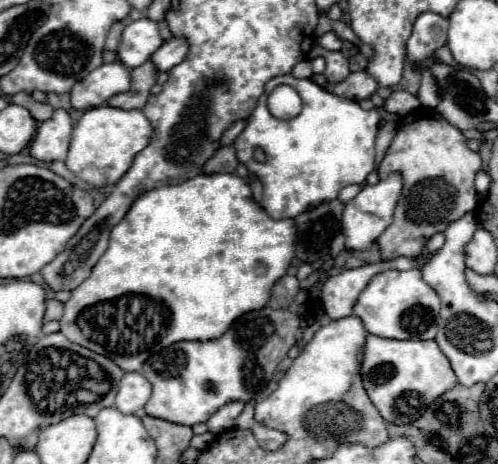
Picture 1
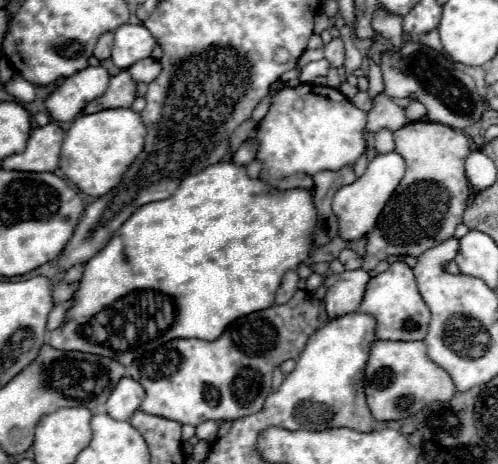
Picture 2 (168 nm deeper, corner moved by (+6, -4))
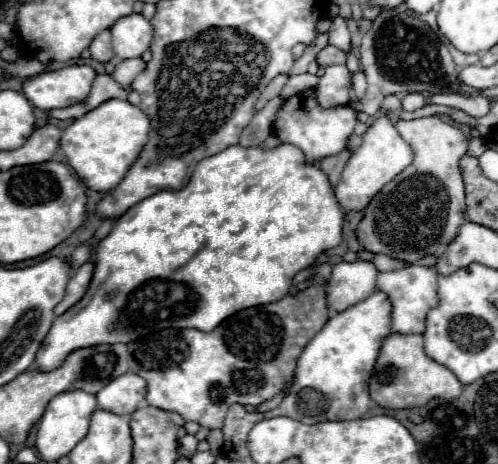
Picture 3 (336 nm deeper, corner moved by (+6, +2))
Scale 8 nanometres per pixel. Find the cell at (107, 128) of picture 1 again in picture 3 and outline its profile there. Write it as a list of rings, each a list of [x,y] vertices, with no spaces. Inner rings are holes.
[[[108,100],[96,110],[90,110],[82,118],[74,120],[62,132],[60,148],[64,150],[68,164],[90,190],[110,192],[122,182],[128,168],[140,156],[144,144],[148,142],[148,132],[150,120],[138,106],[132,106],[128,100]]]

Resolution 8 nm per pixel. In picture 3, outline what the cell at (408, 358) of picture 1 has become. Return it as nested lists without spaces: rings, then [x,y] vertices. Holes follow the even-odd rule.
[[[390,334],[380,348],[378,362],[370,378],[370,398],[384,408],[418,408],[432,398],[454,400],[462,394],[462,384],[446,366],[434,362],[424,352],[424,340],[418,334]]]

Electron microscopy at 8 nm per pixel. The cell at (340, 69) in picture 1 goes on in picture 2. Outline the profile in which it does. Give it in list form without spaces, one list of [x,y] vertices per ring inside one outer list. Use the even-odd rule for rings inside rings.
[[[332,38],[326,46],[324,46],[324,58],[330,62],[330,66],[340,68],[344,64],[344,44],[340,38]]]

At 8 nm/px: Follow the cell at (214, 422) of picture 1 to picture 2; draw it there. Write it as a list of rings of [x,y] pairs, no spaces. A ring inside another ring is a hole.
[[[208,420],[208,422],[202,422],[202,424],[196,428],[196,436],[198,436],[200,440],[212,442],[212,440],[216,440],[218,430],[220,430],[220,424],[214,422],[214,420]]]

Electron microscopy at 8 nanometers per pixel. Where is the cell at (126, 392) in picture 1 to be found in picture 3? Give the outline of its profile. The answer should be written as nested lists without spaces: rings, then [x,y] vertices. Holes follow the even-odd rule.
[[[134,372],[114,378],[96,394],[98,406],[114,414],[132,414],[146,398],[146,382]]]

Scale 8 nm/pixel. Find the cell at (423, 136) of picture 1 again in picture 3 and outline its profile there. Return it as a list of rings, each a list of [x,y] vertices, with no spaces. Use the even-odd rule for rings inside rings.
[[[440,116],[400,120],[396,128],[412,146],[414,162],[370,200],[356,236],[364,250],[372,254],[388,254],[416,264],[424,256],[434,256],[446,248],[464,222],[466,200],[458,162],[466,154],[468,136],[460,128],[446,124]]]

